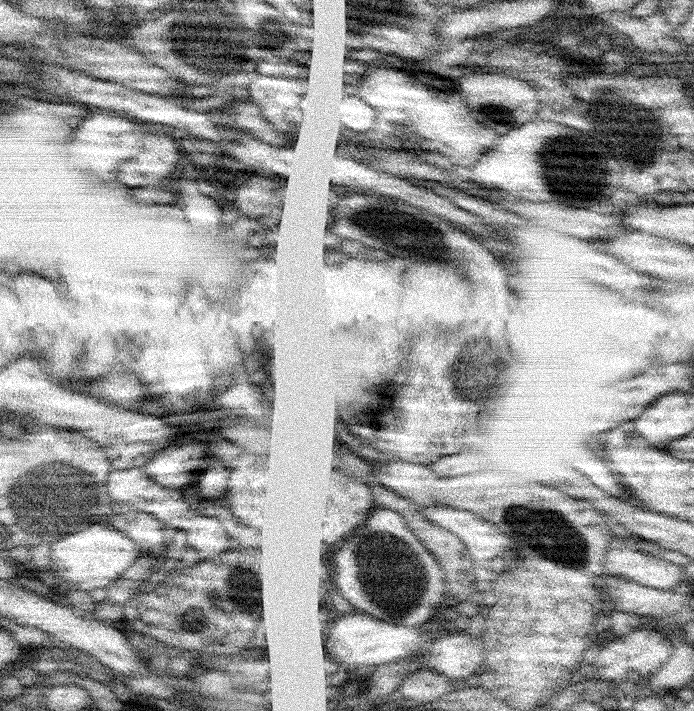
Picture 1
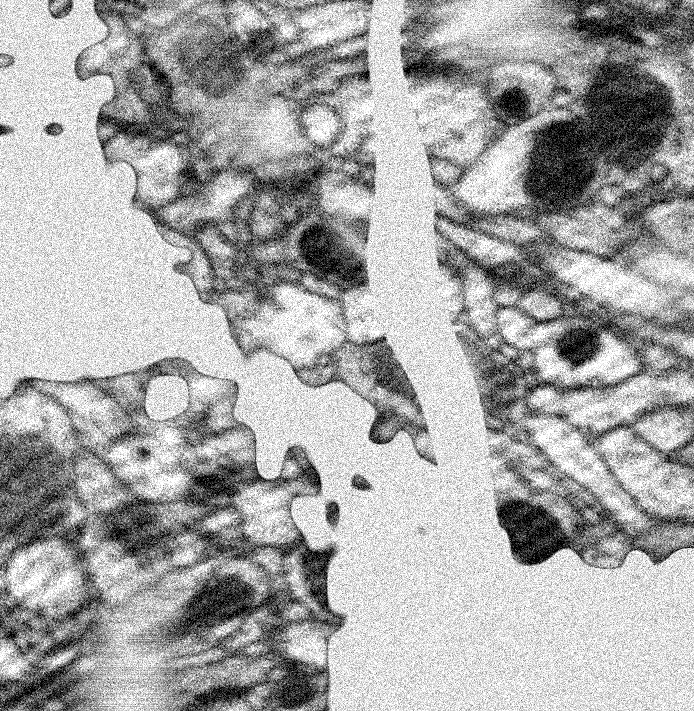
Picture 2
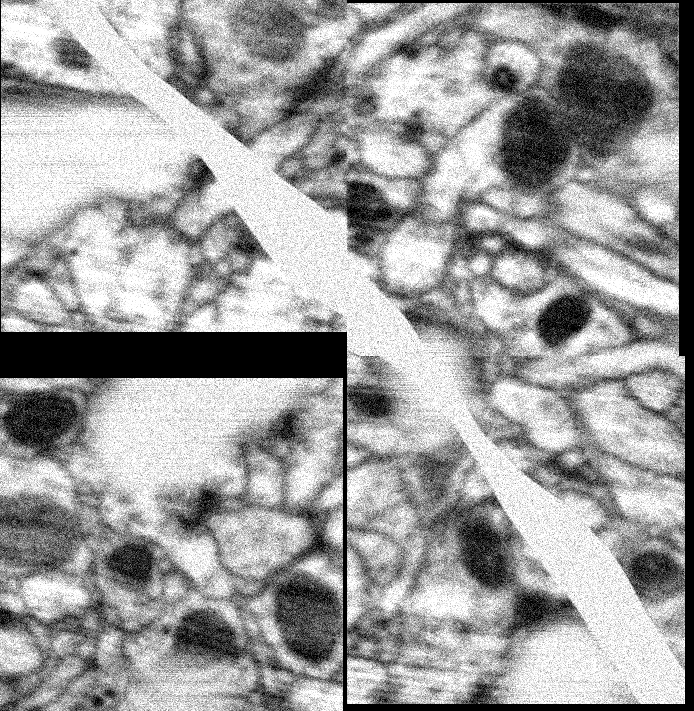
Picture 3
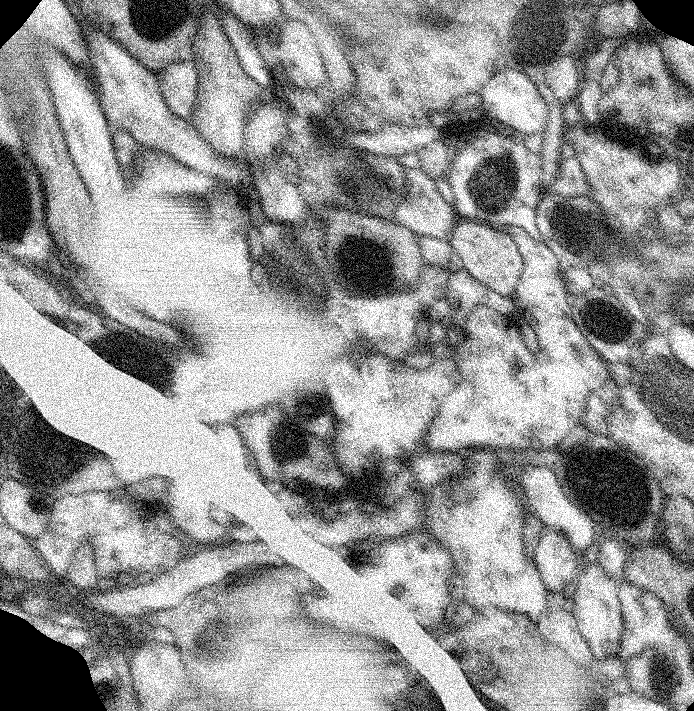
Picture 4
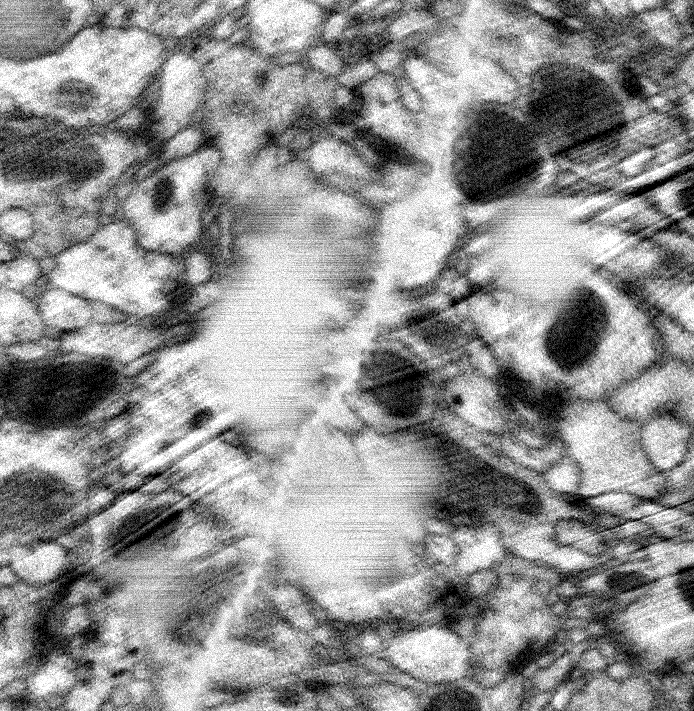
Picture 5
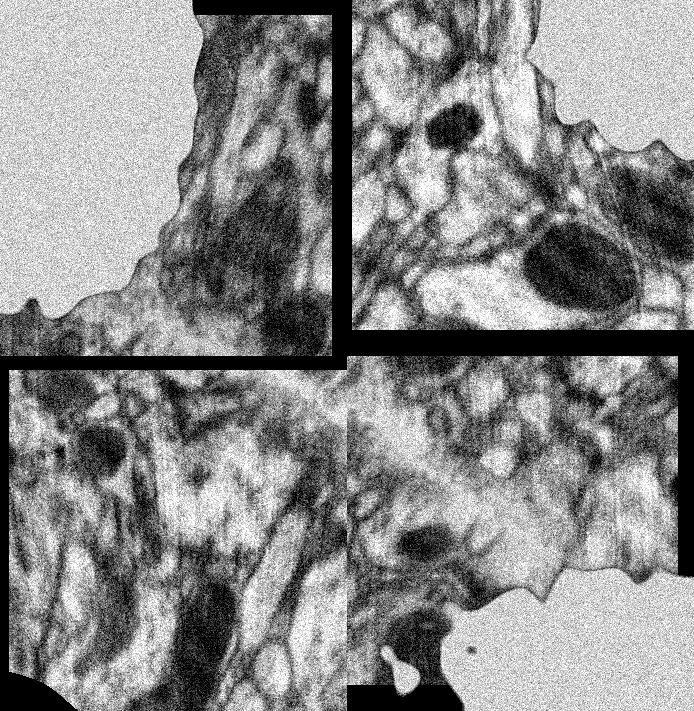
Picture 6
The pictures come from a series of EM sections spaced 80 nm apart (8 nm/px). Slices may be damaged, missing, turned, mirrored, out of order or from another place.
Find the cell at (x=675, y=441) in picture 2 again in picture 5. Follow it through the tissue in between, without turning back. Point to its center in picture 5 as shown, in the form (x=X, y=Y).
(x=667, y=439)

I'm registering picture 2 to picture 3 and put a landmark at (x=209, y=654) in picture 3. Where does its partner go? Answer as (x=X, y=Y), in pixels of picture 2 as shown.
(x=216, y=616)

